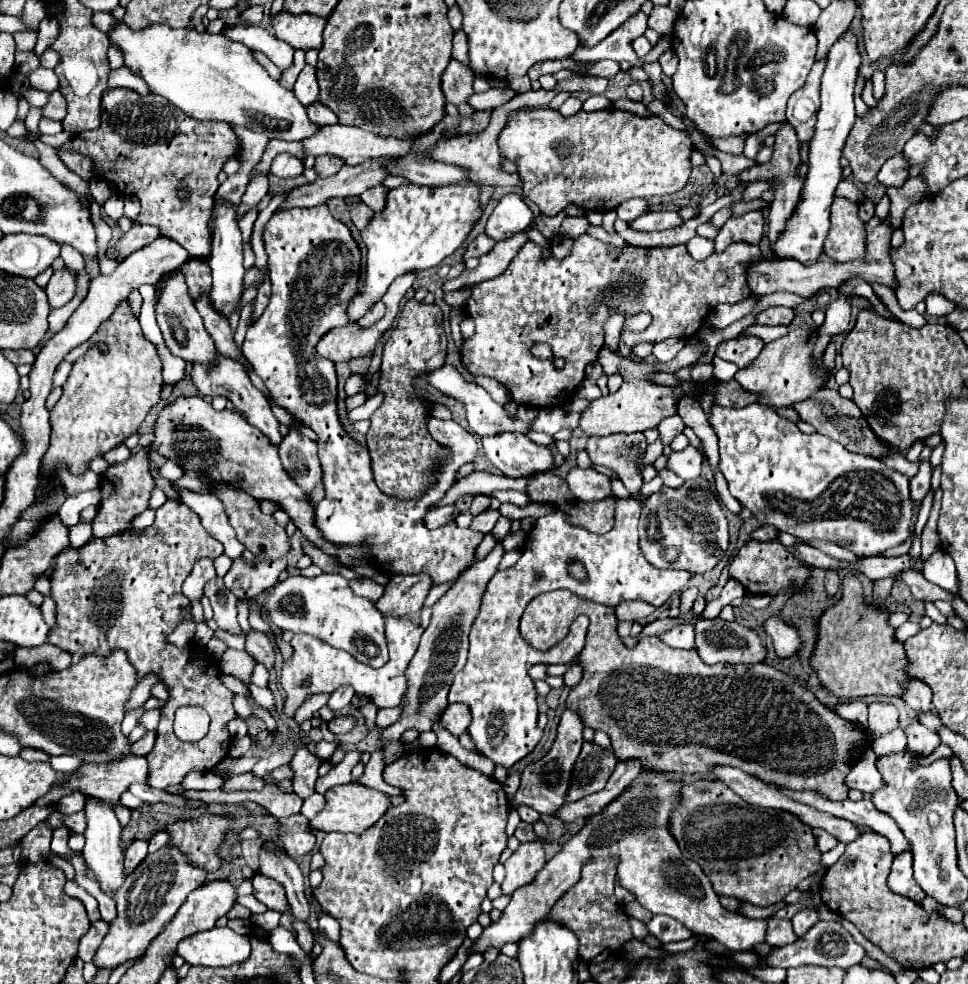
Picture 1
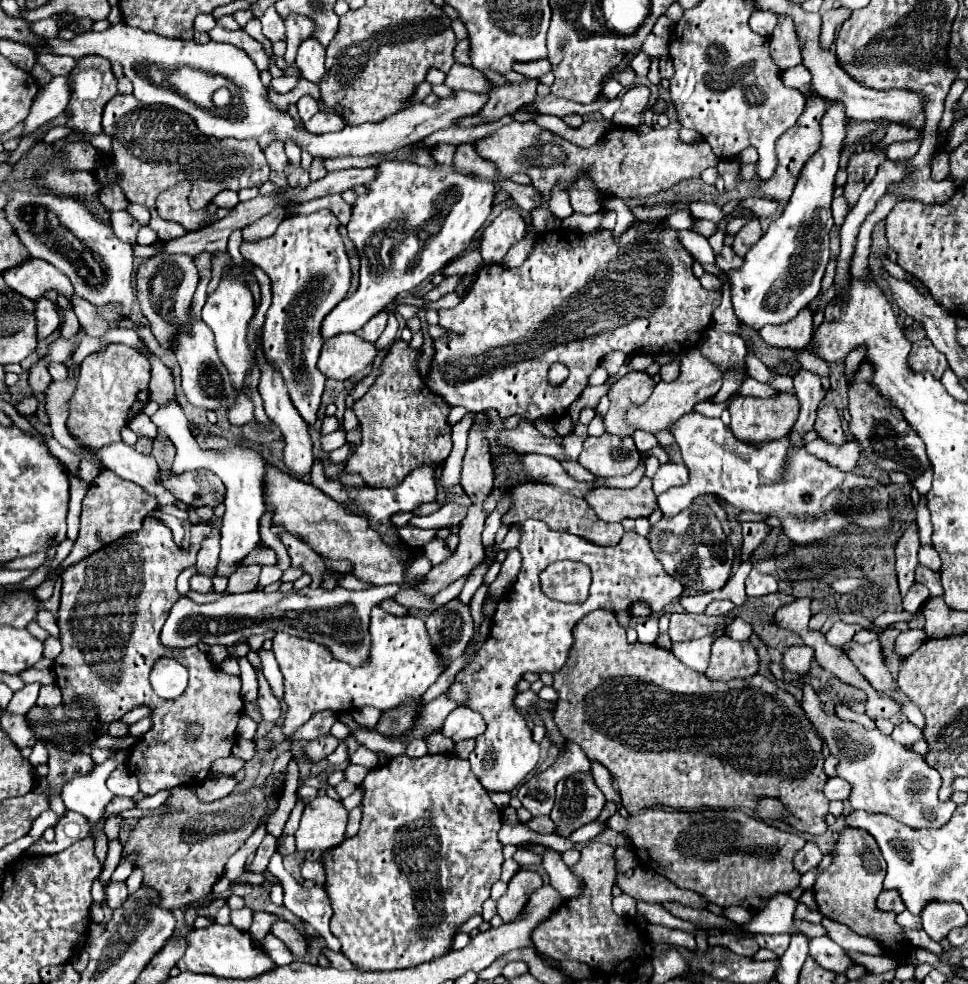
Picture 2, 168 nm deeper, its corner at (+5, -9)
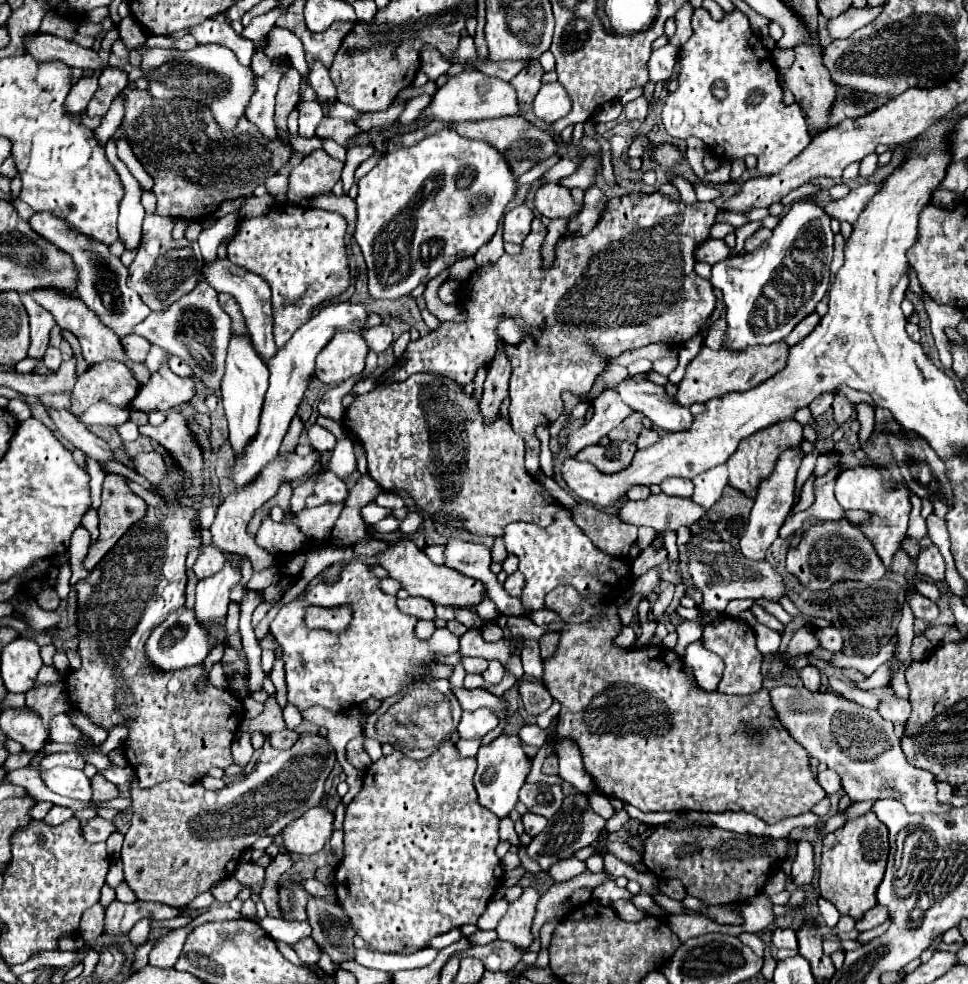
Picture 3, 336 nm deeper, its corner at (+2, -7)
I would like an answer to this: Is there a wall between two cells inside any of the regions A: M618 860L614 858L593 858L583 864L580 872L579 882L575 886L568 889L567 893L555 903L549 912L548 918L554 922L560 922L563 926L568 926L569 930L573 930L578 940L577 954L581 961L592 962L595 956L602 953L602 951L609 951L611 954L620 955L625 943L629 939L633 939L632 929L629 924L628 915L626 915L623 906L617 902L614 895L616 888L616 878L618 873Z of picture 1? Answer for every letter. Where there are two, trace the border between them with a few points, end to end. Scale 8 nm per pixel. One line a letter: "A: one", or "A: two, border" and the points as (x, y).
A: one

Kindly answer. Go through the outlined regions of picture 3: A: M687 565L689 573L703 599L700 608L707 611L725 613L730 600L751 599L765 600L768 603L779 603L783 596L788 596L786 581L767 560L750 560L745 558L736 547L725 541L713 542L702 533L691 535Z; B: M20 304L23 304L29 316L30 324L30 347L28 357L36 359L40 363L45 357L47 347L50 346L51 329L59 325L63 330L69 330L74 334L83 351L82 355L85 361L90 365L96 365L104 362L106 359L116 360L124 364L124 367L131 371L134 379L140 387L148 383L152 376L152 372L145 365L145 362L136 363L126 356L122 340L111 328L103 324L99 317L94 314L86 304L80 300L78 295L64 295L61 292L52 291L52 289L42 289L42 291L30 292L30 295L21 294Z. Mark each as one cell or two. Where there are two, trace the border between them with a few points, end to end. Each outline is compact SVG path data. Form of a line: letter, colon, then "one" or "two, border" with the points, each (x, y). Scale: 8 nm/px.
A: one
B: two, border (29, 295), (51, 314), (56, 324)

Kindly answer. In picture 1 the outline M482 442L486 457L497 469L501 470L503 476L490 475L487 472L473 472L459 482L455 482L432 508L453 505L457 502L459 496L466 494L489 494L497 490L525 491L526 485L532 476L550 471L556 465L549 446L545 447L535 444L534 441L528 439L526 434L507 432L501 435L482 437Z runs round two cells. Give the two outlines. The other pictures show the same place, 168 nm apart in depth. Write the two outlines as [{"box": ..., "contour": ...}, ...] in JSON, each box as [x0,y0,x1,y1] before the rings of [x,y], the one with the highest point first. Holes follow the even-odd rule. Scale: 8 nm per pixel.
[{"box":[482,432,556,478],"contour":[[[507,432],[485,436],[482,442],[486,457],[507,478],[532,477],[556,465],[549,446],[535,444],[526,434]]]},{"box":[432,472,531,508],"contour":[[[473,472],[459,482],[455,482],[432,508],[453,505],[459,499],[459,496],[466,494],[489,494],[497,490],[525,491],[529,480],[531,480],[531,477],[511,479],[505,476],[490,475],[487,472]]]}]

